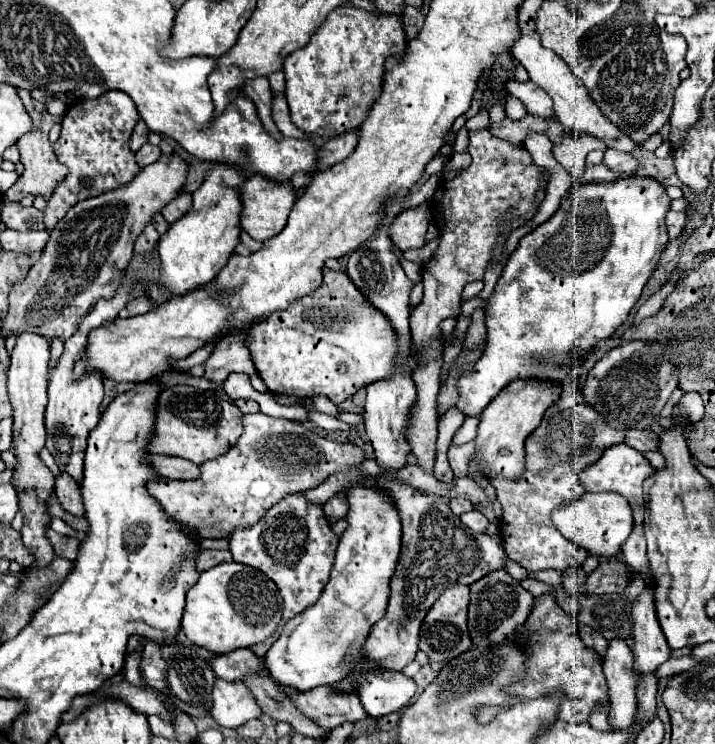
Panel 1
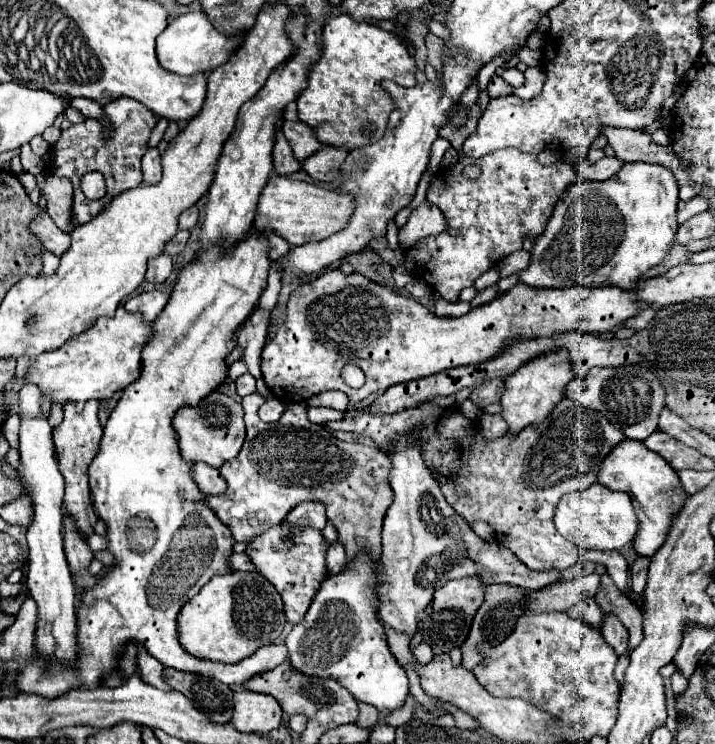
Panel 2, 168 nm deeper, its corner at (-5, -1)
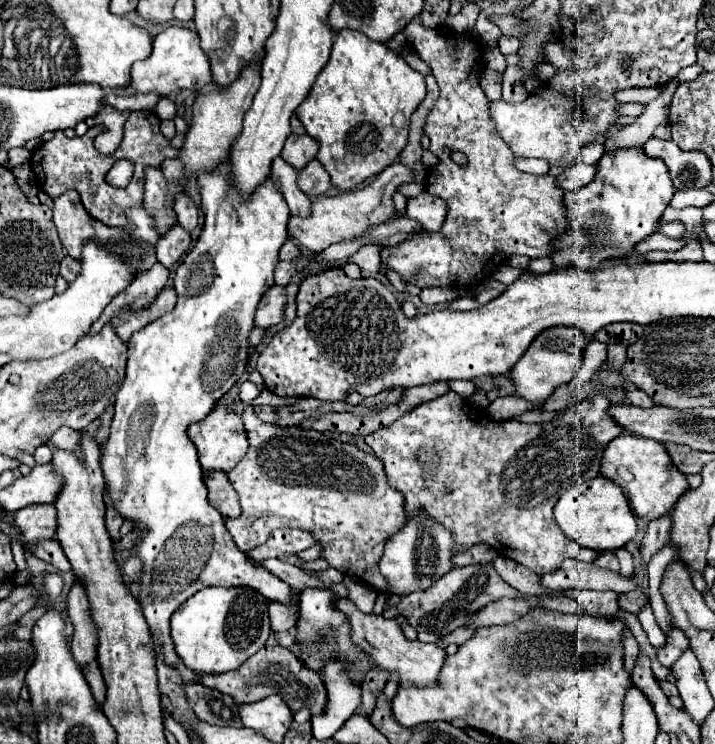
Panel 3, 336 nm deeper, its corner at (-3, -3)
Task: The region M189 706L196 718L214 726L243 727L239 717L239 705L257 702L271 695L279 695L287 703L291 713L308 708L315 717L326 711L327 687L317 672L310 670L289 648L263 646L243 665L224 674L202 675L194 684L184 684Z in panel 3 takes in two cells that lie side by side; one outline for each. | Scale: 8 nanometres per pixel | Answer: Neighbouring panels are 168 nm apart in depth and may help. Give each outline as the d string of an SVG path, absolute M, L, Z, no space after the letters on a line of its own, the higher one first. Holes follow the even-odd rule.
M279 645L263 646L235 670L224 674L202 675L200 684L232 696L238 705L257 702L271 695L279 695L287 703L291 713L301 708L308 708L312 717L323 714L328 701L327 687L321 676L305 666L289 648Z
M184 684L189 706L196 718L214 726L243 727L239 717L239 705L232 696L200 684Z

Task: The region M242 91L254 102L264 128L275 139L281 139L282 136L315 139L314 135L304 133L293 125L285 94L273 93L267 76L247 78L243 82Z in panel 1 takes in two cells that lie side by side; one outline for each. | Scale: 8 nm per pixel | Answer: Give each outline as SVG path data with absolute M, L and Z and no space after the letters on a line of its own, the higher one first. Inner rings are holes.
M268 77L247 78L243 82L242 91L256 105L258 116L268 133L273 134L275 139L281 139L282 133L279 133L279 129L276 128L276 124L271 117L273 92Z
M273 93L271 117L274 124L276 124L276 128L279 129L279 133L282 133L282 136L285 137L293 137L297 139L309 138L309 140L314 140L314 135L304 133L304 131L301 131L301 129L298 129L298 127L293 125L290 120L290 110L288 109L285 94Z

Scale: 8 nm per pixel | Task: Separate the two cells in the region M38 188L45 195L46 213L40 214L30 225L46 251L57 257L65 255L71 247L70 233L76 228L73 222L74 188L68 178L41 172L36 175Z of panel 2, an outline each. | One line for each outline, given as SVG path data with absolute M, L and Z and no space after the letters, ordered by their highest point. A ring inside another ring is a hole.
M41 172L36 175L38 188L45 195L46 213L63 232L71 233L76 228L73 222L74 188L68 178Z
M48 213L40 214L40 217L37 217L36 221L31 223L30 230L37 235L46 251L55 254L57 257L65 255L71 247L70 233L63 232L57 227Z

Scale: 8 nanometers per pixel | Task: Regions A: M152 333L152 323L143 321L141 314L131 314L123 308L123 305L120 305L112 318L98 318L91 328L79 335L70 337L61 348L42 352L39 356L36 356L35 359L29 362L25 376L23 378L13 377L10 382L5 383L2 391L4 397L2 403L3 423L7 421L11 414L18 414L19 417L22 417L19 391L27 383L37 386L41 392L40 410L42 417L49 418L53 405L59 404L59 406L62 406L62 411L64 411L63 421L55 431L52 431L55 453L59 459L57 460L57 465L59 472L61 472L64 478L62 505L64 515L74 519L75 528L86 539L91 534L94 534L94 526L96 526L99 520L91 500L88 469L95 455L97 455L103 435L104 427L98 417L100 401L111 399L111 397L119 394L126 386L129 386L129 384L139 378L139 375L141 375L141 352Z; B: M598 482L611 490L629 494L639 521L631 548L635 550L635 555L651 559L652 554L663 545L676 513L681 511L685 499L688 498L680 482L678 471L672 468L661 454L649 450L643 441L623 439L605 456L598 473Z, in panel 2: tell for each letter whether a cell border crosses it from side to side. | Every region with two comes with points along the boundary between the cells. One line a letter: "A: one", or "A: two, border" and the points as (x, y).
A: two, border (99, 401), (88, 400), (80, 410), (71, 401), (67, 402), (63, 407)
B: one

